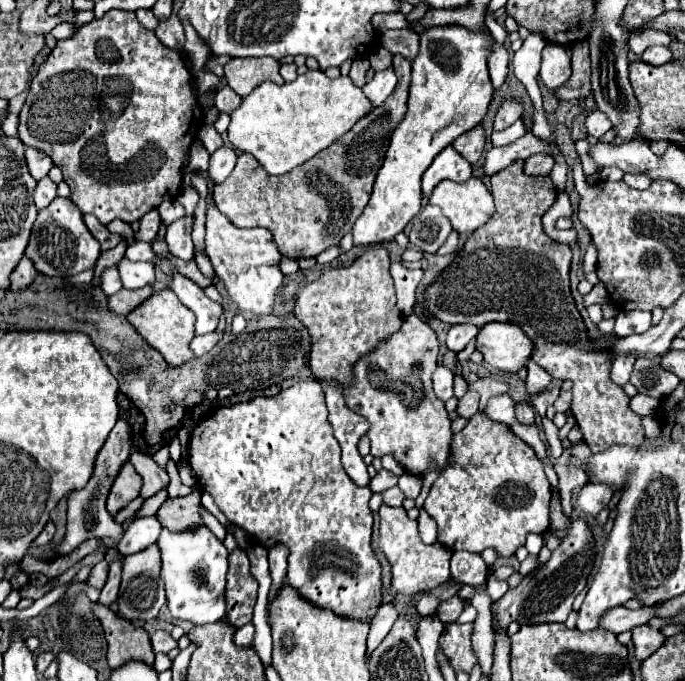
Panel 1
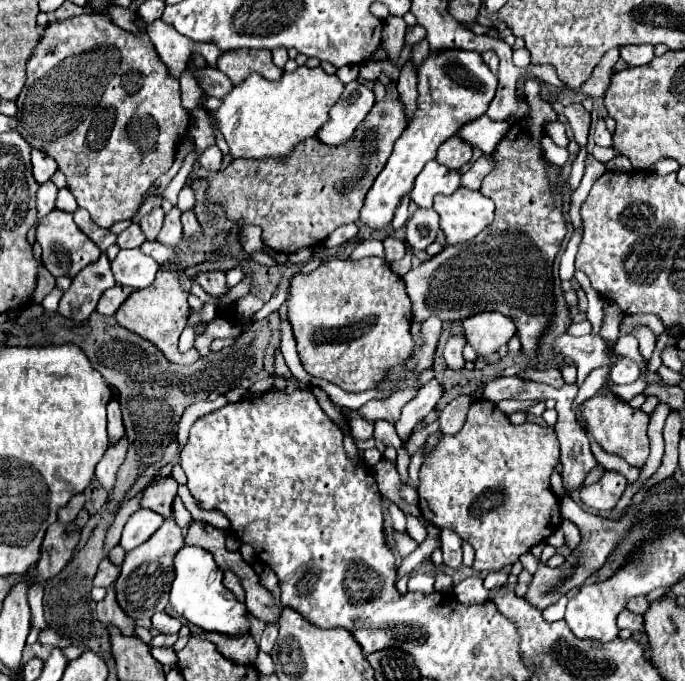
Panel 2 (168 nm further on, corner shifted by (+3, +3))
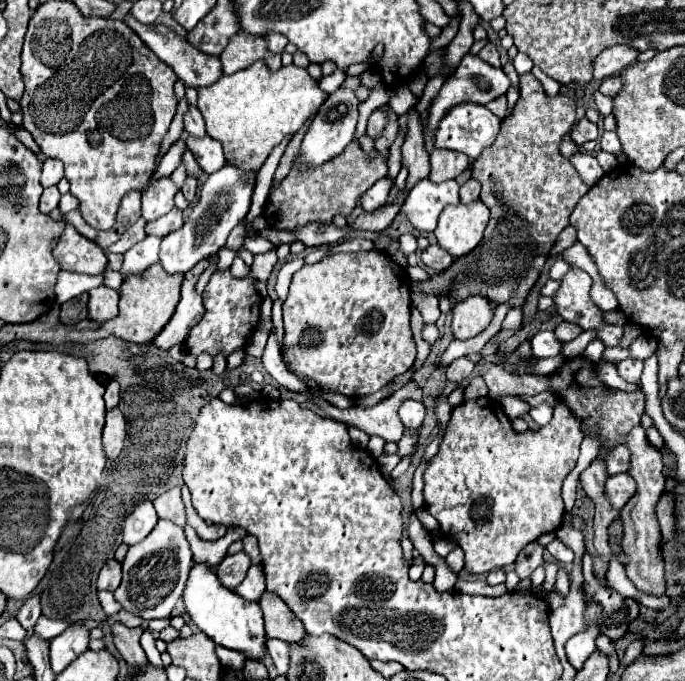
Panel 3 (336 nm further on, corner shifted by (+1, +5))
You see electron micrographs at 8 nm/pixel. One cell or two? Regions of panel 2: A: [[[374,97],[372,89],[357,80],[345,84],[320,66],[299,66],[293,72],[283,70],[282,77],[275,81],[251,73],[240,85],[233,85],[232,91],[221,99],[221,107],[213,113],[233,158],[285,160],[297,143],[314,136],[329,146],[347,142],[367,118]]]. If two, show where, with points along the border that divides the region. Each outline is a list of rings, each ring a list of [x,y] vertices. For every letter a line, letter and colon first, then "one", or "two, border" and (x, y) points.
A: two, border (345, 84), (339, 98), (329, 109), (328, 120), (315, 133), (316, 135)

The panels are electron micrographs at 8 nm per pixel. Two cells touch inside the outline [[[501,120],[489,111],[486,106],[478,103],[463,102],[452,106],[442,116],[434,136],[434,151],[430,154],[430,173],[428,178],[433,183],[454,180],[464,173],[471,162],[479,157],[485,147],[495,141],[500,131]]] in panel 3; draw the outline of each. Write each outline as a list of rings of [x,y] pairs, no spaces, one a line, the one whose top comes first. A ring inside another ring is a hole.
[[[471,102],[459,103],[442,116],[434,133],[434,148],[459,151],[467,155],[470,160],[477,159],[483,149],[495,141],[500,131],[500,123],[501,120],[486,106]]]
[[[435,148],[430,154],[430,173],[428,178],[433,183],[454,180],[471,166],[472,160],[459,151]]]

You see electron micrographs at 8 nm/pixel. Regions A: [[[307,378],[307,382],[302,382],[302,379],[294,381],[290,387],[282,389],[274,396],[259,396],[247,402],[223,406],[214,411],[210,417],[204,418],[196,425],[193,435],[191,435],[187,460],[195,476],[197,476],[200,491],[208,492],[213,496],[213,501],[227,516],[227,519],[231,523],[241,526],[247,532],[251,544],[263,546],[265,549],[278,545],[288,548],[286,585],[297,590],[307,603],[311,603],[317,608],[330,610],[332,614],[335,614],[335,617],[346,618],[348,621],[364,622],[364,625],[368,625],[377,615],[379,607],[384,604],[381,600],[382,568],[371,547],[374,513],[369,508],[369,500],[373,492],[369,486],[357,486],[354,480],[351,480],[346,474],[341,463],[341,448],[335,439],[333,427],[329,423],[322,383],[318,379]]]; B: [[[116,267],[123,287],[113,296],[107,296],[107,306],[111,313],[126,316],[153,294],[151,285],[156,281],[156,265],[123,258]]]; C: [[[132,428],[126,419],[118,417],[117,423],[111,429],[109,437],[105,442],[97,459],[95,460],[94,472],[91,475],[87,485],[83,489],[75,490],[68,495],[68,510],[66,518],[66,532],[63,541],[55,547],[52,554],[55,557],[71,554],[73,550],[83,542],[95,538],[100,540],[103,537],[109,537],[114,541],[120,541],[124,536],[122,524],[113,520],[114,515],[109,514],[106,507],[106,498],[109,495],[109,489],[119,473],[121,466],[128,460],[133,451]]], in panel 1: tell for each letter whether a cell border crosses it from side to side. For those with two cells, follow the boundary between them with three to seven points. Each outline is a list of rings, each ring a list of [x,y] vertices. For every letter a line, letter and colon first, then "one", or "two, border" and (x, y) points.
A: one
B: two, border (150, 287), (144, 285), (137, 289), (122, 288)
C: one

